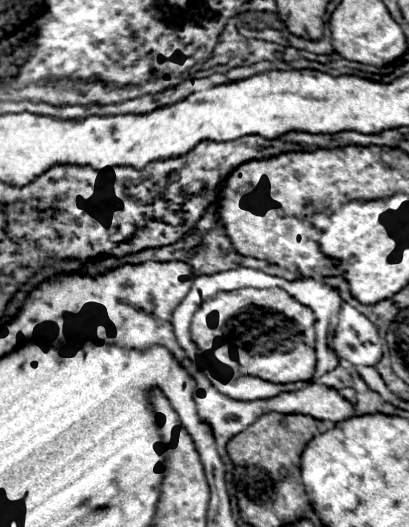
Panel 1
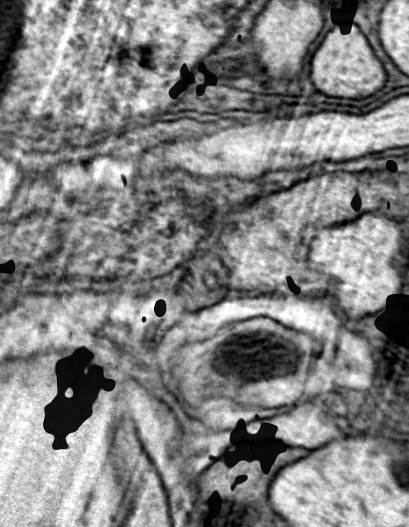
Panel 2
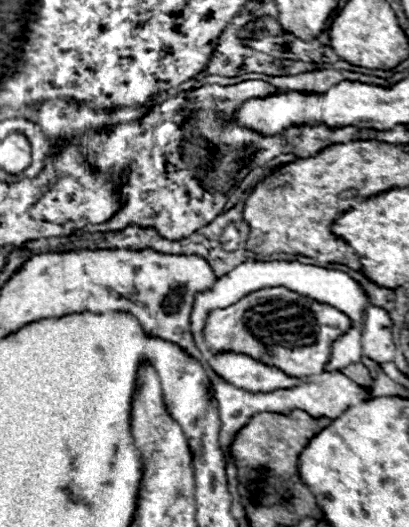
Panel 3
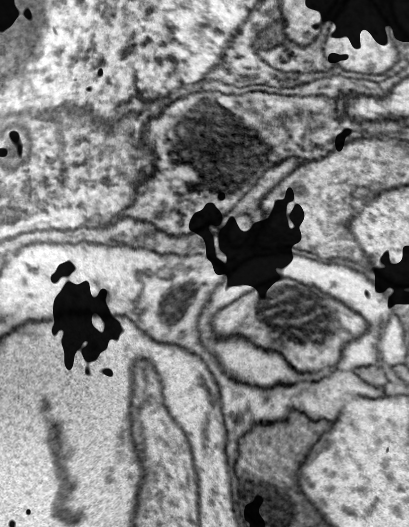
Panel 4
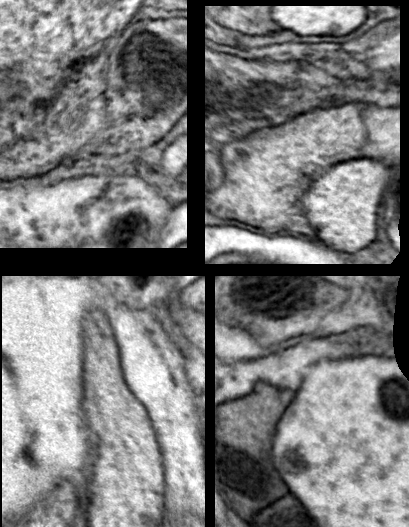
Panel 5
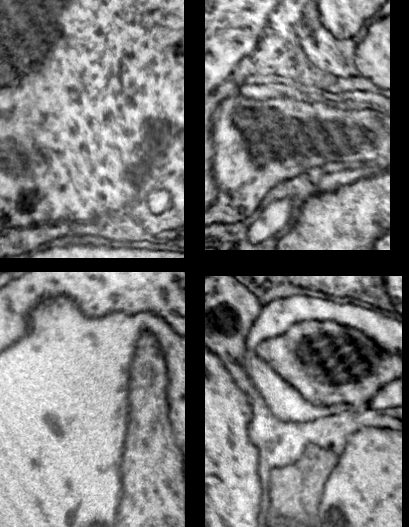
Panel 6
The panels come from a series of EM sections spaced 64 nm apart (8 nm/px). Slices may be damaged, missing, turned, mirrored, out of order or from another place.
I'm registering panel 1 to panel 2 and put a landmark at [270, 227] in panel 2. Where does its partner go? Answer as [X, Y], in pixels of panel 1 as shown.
[290, 191]

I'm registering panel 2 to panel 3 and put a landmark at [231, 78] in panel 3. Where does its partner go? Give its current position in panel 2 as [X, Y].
[209, 114]

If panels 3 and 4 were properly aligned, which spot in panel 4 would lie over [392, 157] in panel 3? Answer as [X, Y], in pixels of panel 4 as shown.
[389, 157]

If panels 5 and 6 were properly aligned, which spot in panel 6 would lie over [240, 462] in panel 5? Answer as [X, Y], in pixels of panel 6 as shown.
[285, 525]

